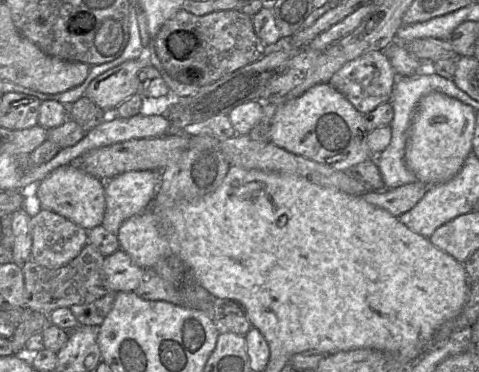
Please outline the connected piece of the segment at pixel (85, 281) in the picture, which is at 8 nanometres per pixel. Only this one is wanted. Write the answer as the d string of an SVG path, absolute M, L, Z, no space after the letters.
M87 243L79 255L65 266L50 269L32 259L22 264L25 284L25 306L34 311L50 315L57 308L66 307L76 317L78 324L99 327L110 312L116 291L108 285L103 271L103 256L97 248Z

